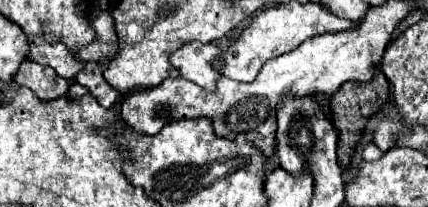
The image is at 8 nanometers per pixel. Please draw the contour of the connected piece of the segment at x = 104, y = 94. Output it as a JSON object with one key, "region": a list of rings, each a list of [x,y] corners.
{"region":[[[88,62],[84,64],[84,70],[80,70],[80,74],[74,80],[84,88],[88,88],[88,92],[96,96],[104,108],[110,108],[116,102],[118,94],[116,90],[110,90],[108,82],[104,82],[104,76],[102,76],[104,68],[106,66],[96,66],[96,62]]]}

